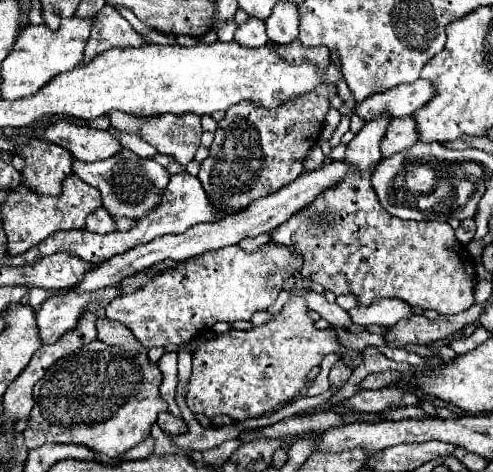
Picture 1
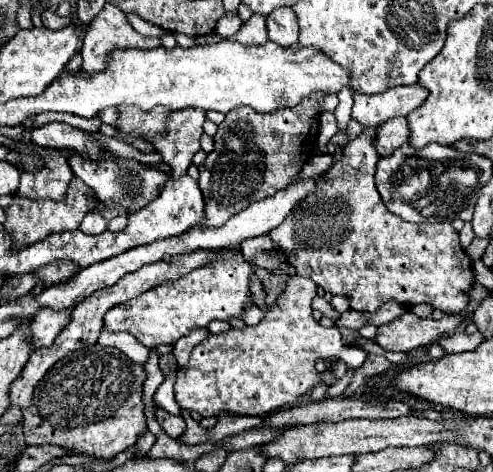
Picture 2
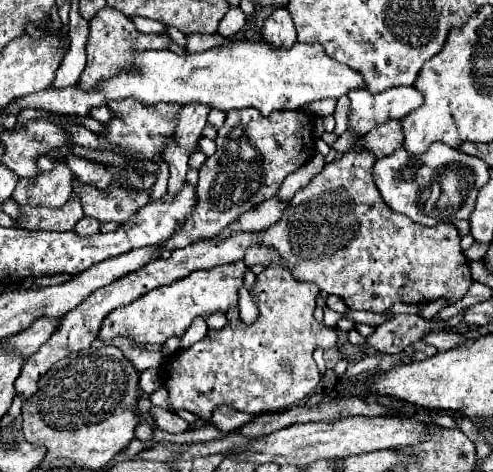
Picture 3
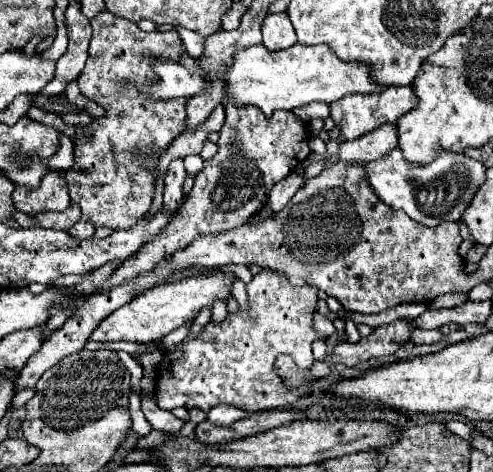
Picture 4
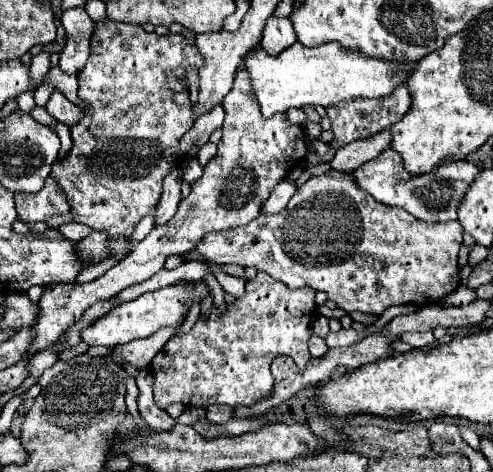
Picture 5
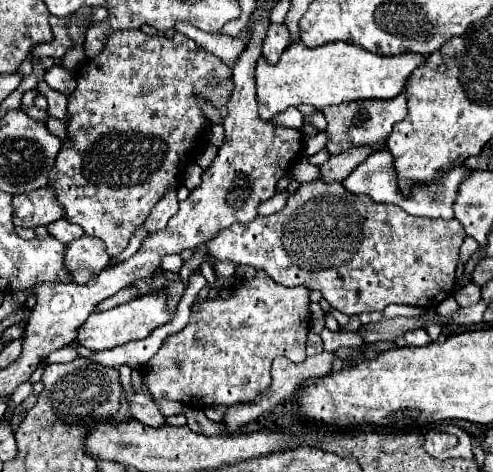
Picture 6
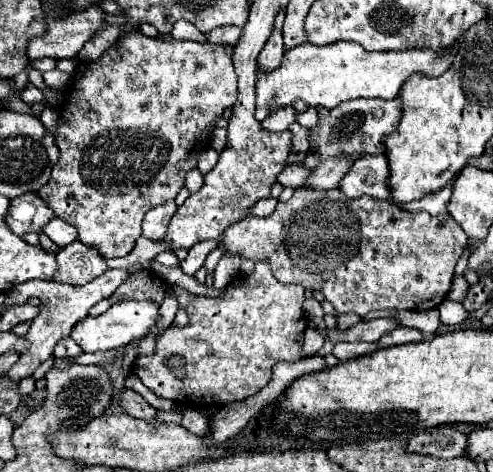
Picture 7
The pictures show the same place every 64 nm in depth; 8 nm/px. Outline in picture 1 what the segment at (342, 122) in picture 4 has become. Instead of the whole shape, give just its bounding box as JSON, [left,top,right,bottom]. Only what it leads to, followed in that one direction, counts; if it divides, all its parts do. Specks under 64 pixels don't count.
[354,80,436,122]

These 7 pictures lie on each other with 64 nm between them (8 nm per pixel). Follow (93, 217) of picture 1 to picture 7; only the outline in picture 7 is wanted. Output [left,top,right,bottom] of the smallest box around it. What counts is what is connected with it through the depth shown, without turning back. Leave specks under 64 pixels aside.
[42,220,76,248]

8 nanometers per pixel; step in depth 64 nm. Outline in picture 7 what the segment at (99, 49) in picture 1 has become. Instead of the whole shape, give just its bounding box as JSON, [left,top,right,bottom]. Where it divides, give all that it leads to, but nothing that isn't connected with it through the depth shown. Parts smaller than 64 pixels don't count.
[36,32,236,258]

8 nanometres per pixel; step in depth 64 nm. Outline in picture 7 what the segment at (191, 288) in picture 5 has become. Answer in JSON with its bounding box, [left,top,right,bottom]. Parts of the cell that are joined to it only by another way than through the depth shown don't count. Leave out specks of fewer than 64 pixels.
[70,300,158,352]

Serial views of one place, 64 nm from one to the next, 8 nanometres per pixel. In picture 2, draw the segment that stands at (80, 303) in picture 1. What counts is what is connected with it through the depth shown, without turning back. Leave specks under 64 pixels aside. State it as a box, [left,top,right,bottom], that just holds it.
[28,308,72,350]

